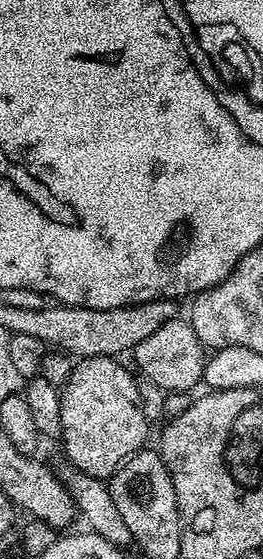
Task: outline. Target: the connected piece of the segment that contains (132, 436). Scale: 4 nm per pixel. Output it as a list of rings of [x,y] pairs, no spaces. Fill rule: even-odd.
[[[82,358],[76,363],[71,376],[61,390],[61,429],[60,441],[65,442],[65,454],[70,458],[72,469],[81,470],[87,476],[102,480],[112,478],[120,466],[146,445],[151,423],[145,418],[137,391],[138,379],[128,374],[120,366],[117,358]]]

